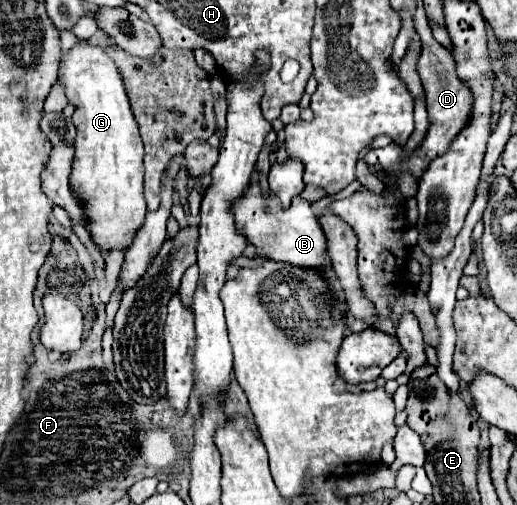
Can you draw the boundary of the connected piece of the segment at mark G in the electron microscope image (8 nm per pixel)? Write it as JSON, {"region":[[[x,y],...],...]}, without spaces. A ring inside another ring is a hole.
{"region":[[[77,41],[61,59],[61,79],[65,79],[69,103],[75,105],[73,123],[77,137],[73,141],[73,195],[81,207],[85,207],[91,239],[101,253],[113,249],[127,251],[145,223],[147,203],[143,197],[143,143],[125,95],[121,73],[117,73],[115,63],[101,47]]]}

